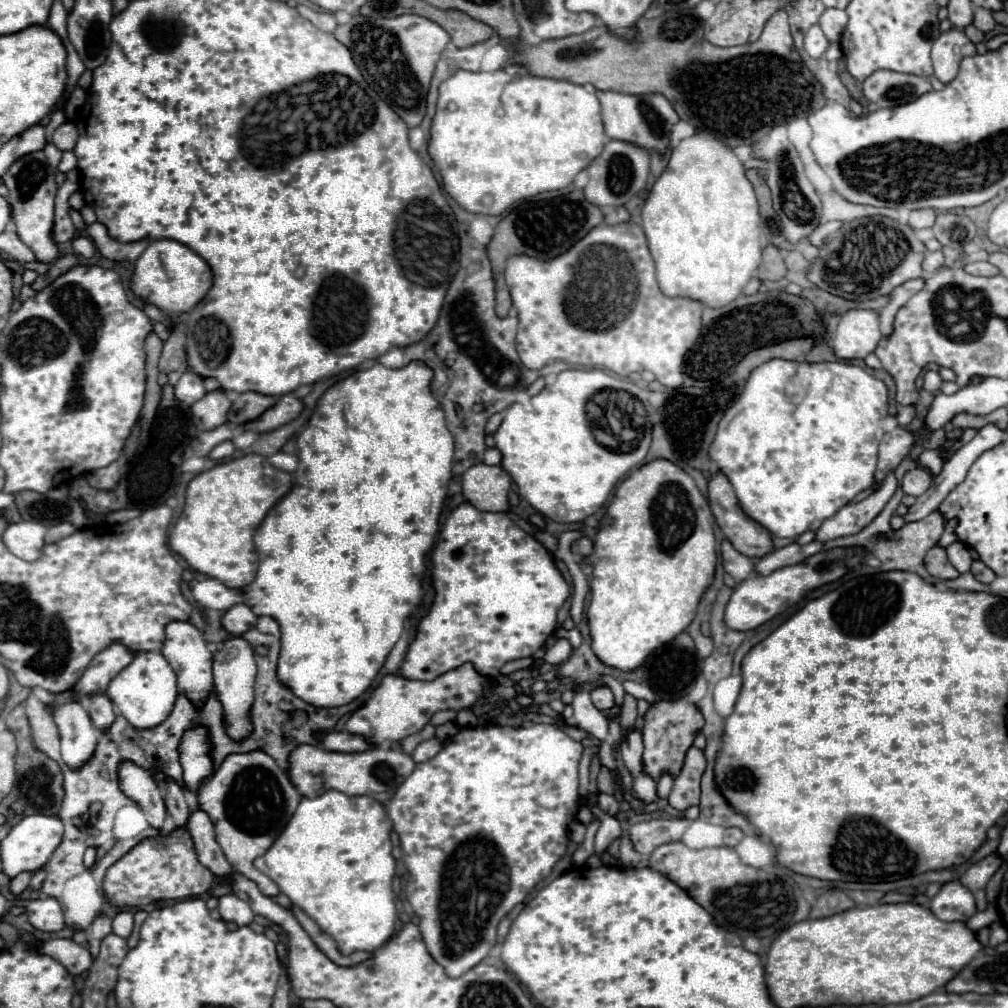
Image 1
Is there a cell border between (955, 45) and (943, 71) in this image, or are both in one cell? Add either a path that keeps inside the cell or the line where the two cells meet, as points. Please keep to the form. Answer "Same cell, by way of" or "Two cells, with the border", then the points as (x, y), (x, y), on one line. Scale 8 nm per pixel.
Same cell, by way of (955, 59)

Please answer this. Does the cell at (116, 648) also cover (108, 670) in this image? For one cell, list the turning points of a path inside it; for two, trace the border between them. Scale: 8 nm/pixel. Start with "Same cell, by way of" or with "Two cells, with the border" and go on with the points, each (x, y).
Same cell, by way of (111, 659)

